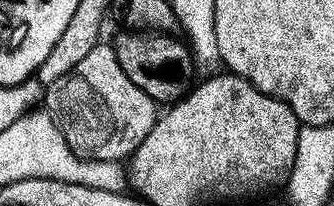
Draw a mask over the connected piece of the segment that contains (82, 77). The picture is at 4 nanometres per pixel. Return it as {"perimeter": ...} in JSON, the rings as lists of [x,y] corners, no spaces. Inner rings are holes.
{"perimeter":[[[105,41],[97,42],[79,65],[49,85],[43,103],[50,114],[59,118],[69,147],[82,159],[121,161],[132,156],[157,124],[159,114],[158,104],[123,73],[119,57]]]}

